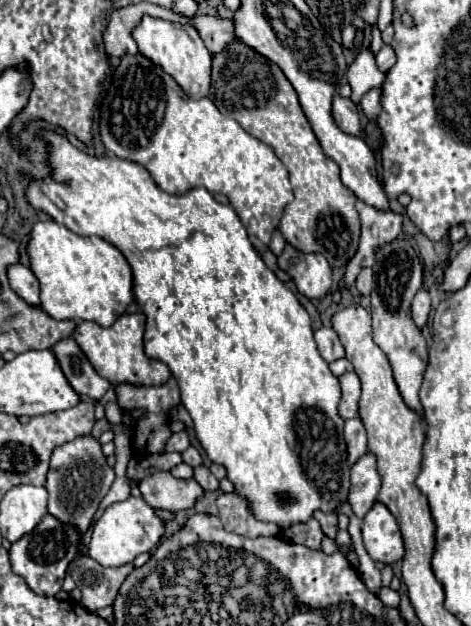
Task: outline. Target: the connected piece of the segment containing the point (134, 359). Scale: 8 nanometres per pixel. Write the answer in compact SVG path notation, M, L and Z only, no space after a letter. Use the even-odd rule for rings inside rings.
M137 312L137 314L119 316L117 322L109 328L103 328L95 322L79 322L77 328L73 330L71 338L79 344L79 348L89 358L89 362L93 364L97 374L107 378L113 386L117 386L121 382L139 384L139 386L165 384L169 378L169 369L163 362L145 356L143 332L145 332L145 316L141 312ZM153 370L155 370L155 380L153 380Z

